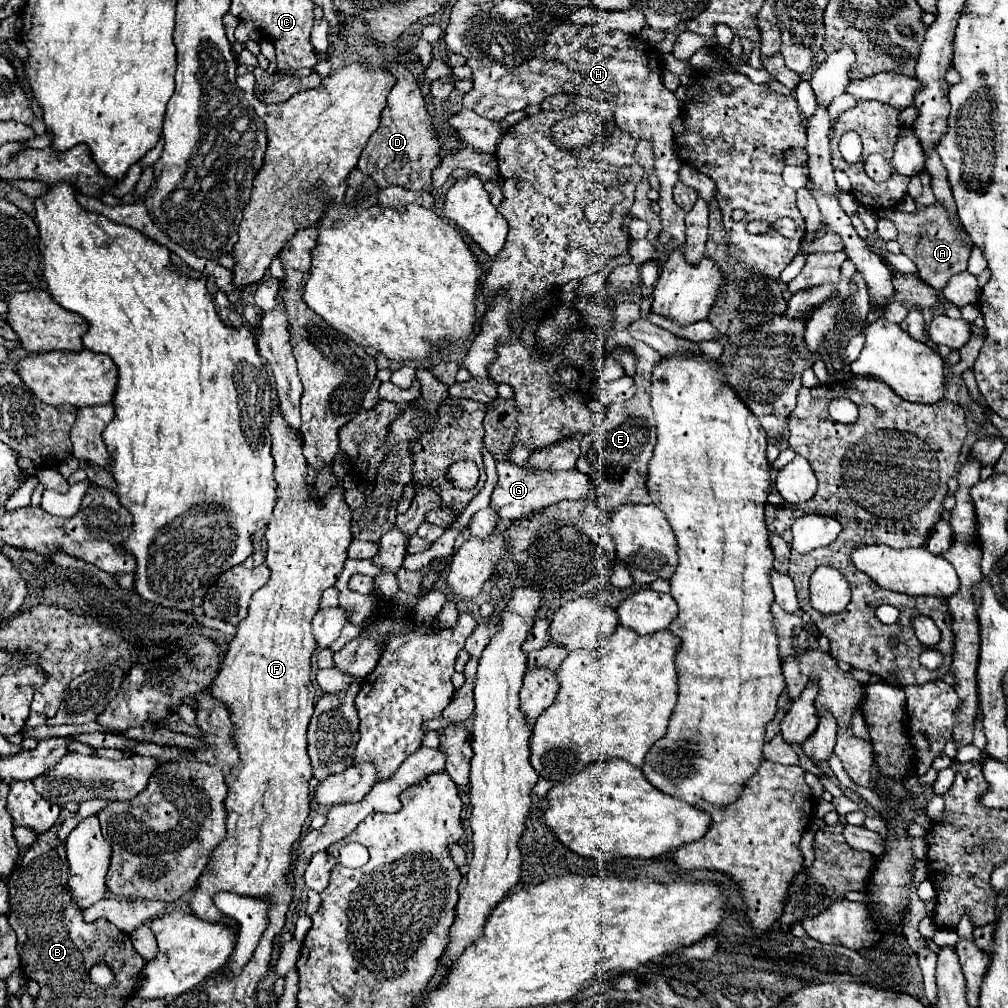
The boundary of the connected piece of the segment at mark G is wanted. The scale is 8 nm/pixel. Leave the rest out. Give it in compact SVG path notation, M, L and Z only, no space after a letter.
M498 462L498 484L492 492L490 508L496 510L498 518L502 522L514 522L530 516L532 510L540 510L546 506L552 506L560 500L584 500L588 494L596 492L594 484L588 476L576 472L576 470L564 470L564 472L530 472L522 466L514 466L510 462Z

